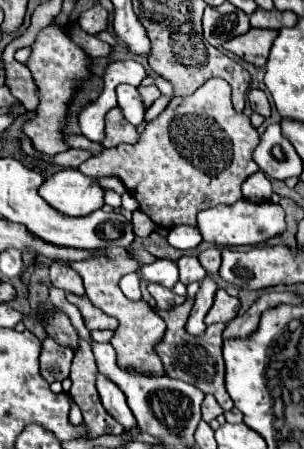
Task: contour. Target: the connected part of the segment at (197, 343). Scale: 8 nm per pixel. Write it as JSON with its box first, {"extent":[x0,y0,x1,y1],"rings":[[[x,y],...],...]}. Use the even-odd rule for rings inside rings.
{"extent":[156,298,234,410],"rings":[[[188,298],[182,306],[172,308],[168,312],[156,308],[156,312],[164,318],[164,322],[168,326],[164,340],[156,346],[158,348],[158,356],[162,358],[164,370],[166,370],[166,374],[170,378],[184,380],[184,382],[196,386],[198,390],[202,390],[204,394],[212,394],[224,410],[232,410],[234,403],[230,400],[230,396],[226,392],[226,386],[224,386],[224,372],[226,370],[224,370],[224,360],[222,360],[222,344],[224,344],[222,332],[224,332],[226,324],[212,324],[212,326],[206,328],[206,332],[202,336],[190,336],[190,334],[186,334],[184,324],[188,320],[192,304],[194,302]]]}

